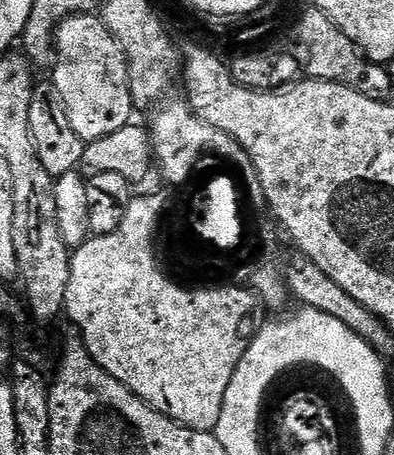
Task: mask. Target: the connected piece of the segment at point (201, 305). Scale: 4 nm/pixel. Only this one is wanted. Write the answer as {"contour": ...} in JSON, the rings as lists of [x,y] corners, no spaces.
{"contour":[[[139,195],[132,198],[130,205],[125,209],[125,217],[117,229],[108,235],[97,235],[88,238],[81,246],[74,248],[71,257],[71,268],[69,269],[69,289],[65,293],[65,315],[75,322],[78,334],[81,336],[83,344],[87,346],[87,352],[121,385],[125,385],[137,397],[141,397],[151,407],[157,408],[163,415],[167,415],[183,427],[188,427],[194,431],[214,432],[217,421],[221,417],[221,405],[225,401],[225,389],[229,389],[229,381],[233,381],[233,371],[237,369],[238,362],[247,349],[249,336],[256,326],[255,314],[261,311],[261,303],[254,290],[242,291],[239,285],[232,287],[216,287],[213,291],[206,291],[199,296],[191,296],[184,291],[175,291],[172,283],[165,282],[165,276],[159,275],[155,263],[151,263],[149,253],[149,237],[151,235],[151,223],[156,221],[156,212],[165,204],[165,199],[159,195]]]}

